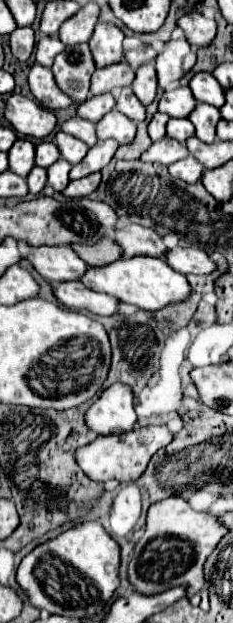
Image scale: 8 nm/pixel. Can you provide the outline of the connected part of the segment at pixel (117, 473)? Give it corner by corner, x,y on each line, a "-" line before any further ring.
166,425
140,427
124,435
106,435
106,437
102,435
96,437
88,447
80,447
80,451
76,451
76,461
82,467
82,471
94,481
116,479
120,483
128,483
128,481
136,481
144,473
150,457
158,449
166,447
172,441
172,437
174,433

